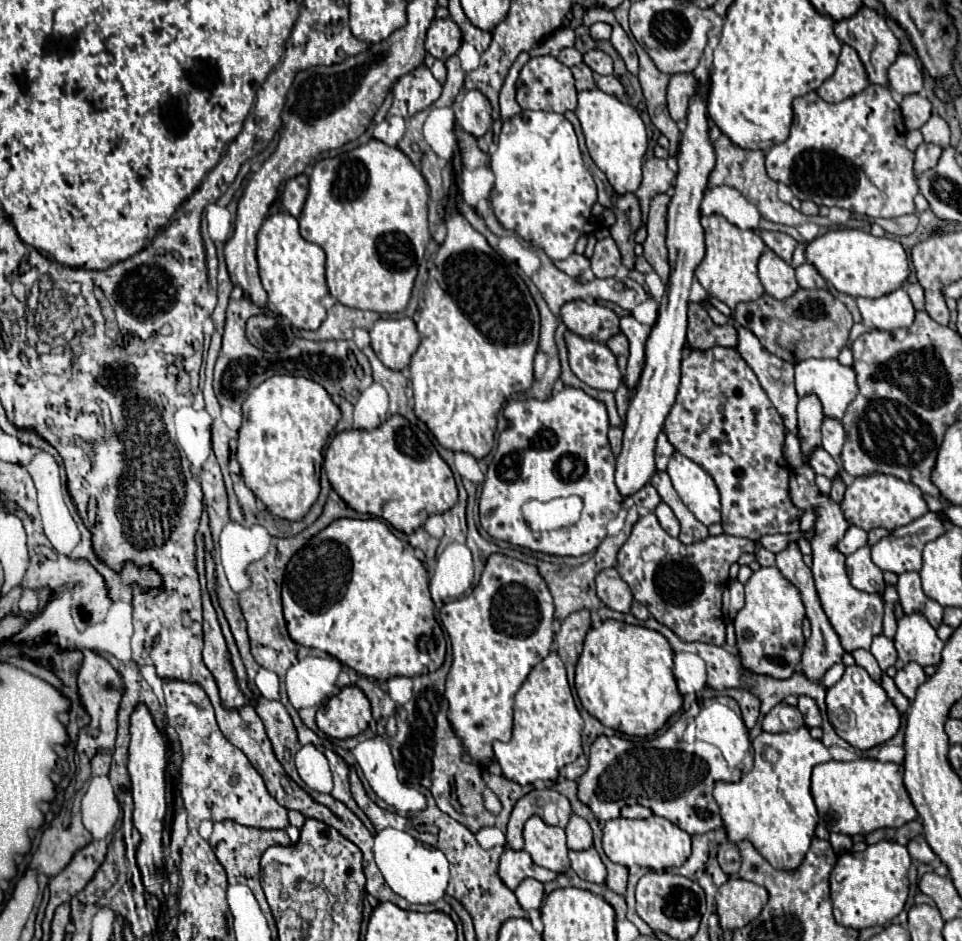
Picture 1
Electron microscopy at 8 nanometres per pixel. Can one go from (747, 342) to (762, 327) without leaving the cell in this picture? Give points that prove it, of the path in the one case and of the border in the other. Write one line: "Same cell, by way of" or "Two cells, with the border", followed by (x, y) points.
Two cells, with the border (734, 311), (736, 322), (740, 326), (751, 330), (768, 352), (775, 354), (778, 358), (782, 358), (782, 360), (790, 361), (790, 364), (794, 365)

